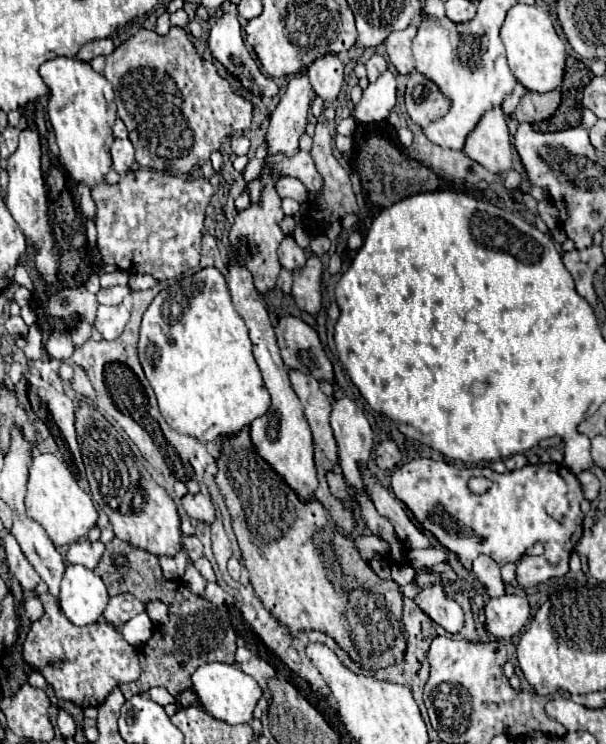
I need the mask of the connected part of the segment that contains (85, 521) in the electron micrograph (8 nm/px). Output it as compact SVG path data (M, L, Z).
M37 453L31 461L25 507L27 515L47 531L55 547L71 545L81 537L85 537L91 531L91 527L97 525L99 517L91 497L77 485L67 465L51 453Z

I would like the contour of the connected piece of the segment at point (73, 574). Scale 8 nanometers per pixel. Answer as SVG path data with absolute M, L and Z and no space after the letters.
M69 565L61 581L59 603L73 625L87 627L103 615L109 595L97 573L81 565Z

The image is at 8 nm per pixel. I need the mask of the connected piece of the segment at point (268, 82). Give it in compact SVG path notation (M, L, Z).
M225 3L225 13L221 19L217 19L217 23L211 27L211 33L209 33L209 51L213 55L213 59L217 59L223 67L227 67L227 71L243 85L245 91L249 91L251 95L257 95L257 97L267 97L267 99L273 99L277 93L279 93L279 87L275 85L275 81L267 75L263 75L255 63L255 59L251 57L249 49L245 47L243 43L243 37L241 37L241 27L239 27L239 21L235 17L235 5L233 3Z

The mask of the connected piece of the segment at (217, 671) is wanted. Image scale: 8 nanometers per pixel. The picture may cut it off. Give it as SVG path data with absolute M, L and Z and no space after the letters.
M225 663L201 665L193 673L193 691L197 693L203 709L211 717L215 717L223 723L229 723L229 725L251 723L253 709L259 703L259 699L263 697L263 691L261 691L261 687L257 685L257 681L253 677L249 677L241 669L237 669L233 665L225 665Z

